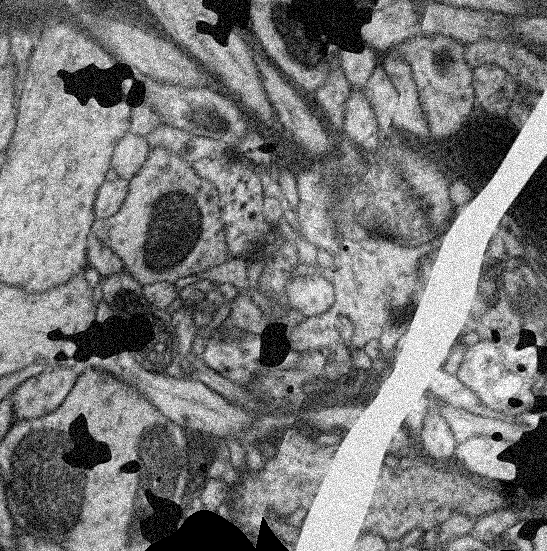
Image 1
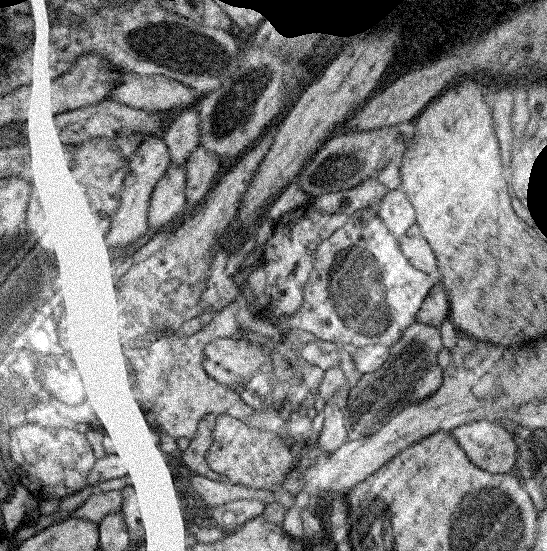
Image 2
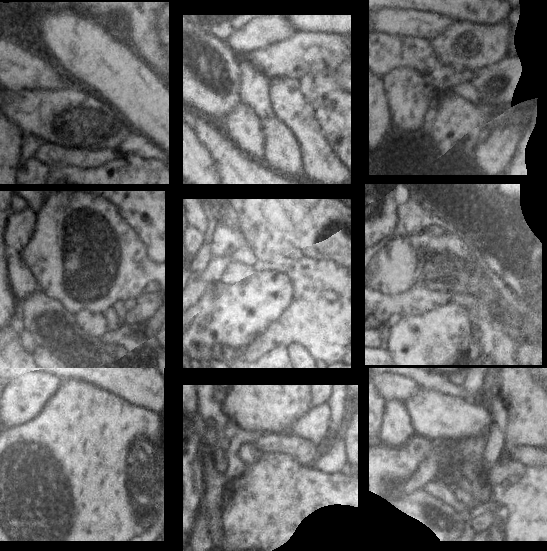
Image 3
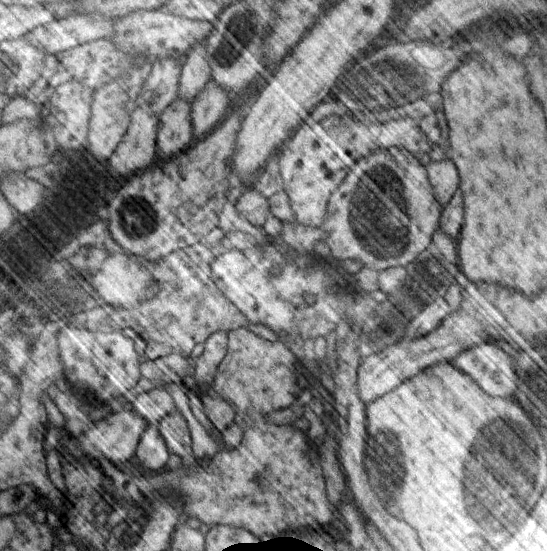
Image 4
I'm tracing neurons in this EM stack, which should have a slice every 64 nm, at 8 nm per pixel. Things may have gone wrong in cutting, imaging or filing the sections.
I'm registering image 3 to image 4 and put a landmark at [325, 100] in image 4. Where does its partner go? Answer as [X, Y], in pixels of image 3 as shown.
[133, 133]

